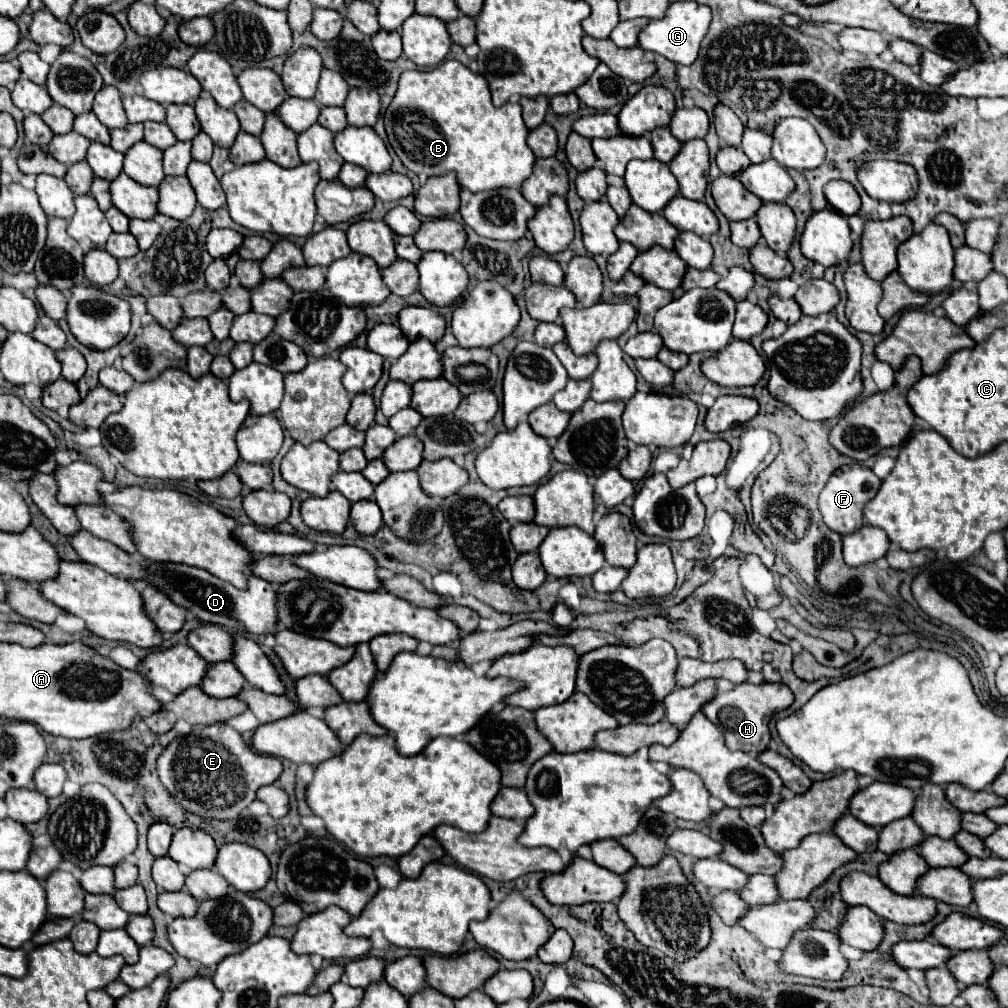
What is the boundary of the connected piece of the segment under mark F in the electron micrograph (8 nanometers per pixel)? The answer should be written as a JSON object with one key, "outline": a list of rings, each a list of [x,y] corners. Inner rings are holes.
{"outline":[[[860,463],[838,469],[820,493],[818,505],[820,505],[820,513],[824,517],[824,523],[840,535],[856,533],[856,529],[862,529],[862,525],[864,525],[864,517],[862,517],[864,505],[866,505],[868,499],[872,499],[878,493],[880,485],[882,485],[882,481],[868,467],[862,467]]]}

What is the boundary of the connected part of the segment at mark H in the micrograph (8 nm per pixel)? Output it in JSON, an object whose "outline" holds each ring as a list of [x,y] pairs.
{"outline":[[[716,679],[716,697],[704,705],[704,715],[724,733],[726,745],[732,751],[744,751],[744,753],[754,753],[754,757],[768,747],[770,741],[770,731],[768,731],[768,721],[776,711],[782,711],[790,707],[794,701],[792,691],[786,685],[776,685],[776,683],[740,683],[734,685],[726,679]]]}

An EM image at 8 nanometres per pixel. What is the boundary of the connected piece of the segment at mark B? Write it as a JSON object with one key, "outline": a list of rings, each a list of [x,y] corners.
{"outline":[[[444,61],[432,71],[404,71],[398,81],[398,91],[386,109],[384,125],[392,149],[412,173],[440,177],[456,171],[458,183],[472,193],[500,187],[518,189],[522,181],[532,175],[536,157],[526,143],[528,127],[522,121],[520,105],[506,103],[502,107],[494,107],[486,79],[472,73],[460,61]]]}

